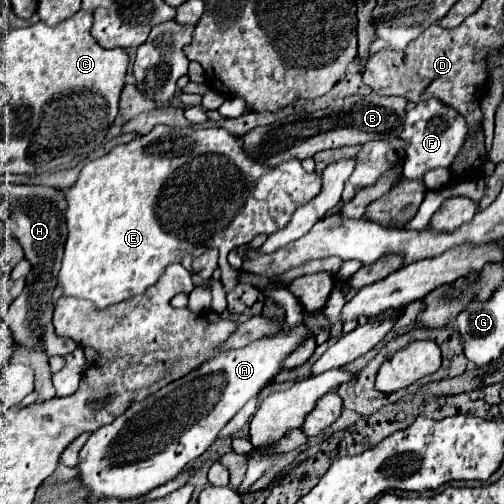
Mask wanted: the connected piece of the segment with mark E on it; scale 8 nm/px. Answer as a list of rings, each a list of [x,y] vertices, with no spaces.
[[[157,125],[147,135],[135,137],[131,143],[119,145],[111,153],[107,153],[105,157],[99,157],[99,159],[87,163],[83,167],[77,183],[67,189],[65,197],[69,201],[69,207],[67,207],[69,237],[67,237],[67,243],[65,243],[63,265],[61,265],[61,271],[59,271],[59,283],[63,285],[63,295],[89,299],[99,309],[105,309],[105,307],[109,307],[113,303],[121,303],[121,301],[125,301],[125,299],[129,299],[133,295],[143,293],[147,287],[151,287],[161,277],[161,273],[165,271],[167,265],[181,263],[181,259],[185,255],[193,253],[195,249],[217,247],[223,253],[223,251],[231,251],[231,249],[241,247],[241,245],[249,245],[259,233],[273,235],[273,233],[277,233],[277,229],[281,231],[289,223],[289,219],[293,217],[295,209],[309,203],[319,191],[321,191],[321,173],[317,173],[317,171],[307,173],[301,167],[299,159],[285,161],[285,163],[281,163],[277,167],[265,167],[261,163],[253,163],[253,159],[249,159],[249,153],[239,143],[239,137],[231,135],[227,129],[205,127],[205,125],[191,125],[191,127],[183,127],[183,129],[173,129],[173,127],[167,127],[167,125]]]

